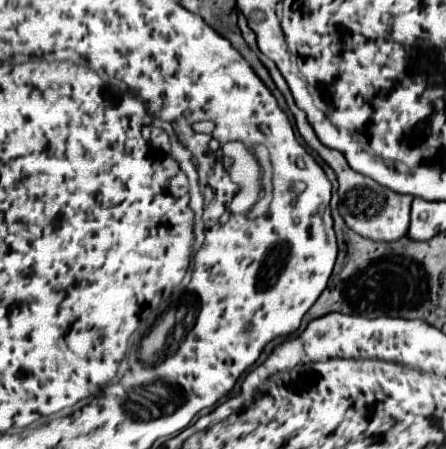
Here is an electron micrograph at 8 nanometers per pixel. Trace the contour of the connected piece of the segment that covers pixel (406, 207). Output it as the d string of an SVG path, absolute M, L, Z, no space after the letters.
M272 64L272 68L268 68L268 70L270 70L270 76L272 76L274 84L276 84L278 90L284 94L290 112L294 114L296 128L298 128L300 136L302 136L304 142L306 142L312 150L316 150L318 156L334 170L334 174L336 174L336 178L338 178L338 184L340 184L340 188L338 188L340 206L338 206L338 208L340 208L340 216L344 218L344 222L348 224L348 228L352 228L354 232L358 232L358 234L364 236L364 238L380 240L380 242L394 242L394 240L400 240L402 236L406 236L406 234L408 234L408 226L410 226L410 204L412 204L412 196L410 196L410 194L398 194L398 192L394 192L394 190L390 190L390 188L386 188L386 186L380 186L380 184L374 182L372 178L368 178L368 176L352 170L352 168L348 166L348 162L344 160L342 152L332 150L332 148L326 148L326 146L316 138L312 126L310 126L308 120L306 120L306 114L294 104L294 100L292 100L292 96L290 96L290 90L288 90L282 74L278 72L278 68Z

